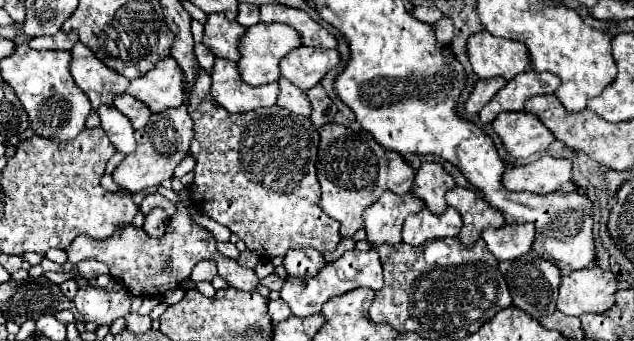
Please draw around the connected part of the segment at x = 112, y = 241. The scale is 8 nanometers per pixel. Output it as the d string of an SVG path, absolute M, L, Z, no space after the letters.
M187 202L177 204L177 212L171 216L167 230L161 238L149 238L143 230L135 226L125 226L123 230L117 230L111 238L105 238L105 240L77 236L71 242L67 256L71 264L77 264L89 258L105 262L109 266L111 276L117 278L133 296L161 296L167 290L177 288L185 278L191 276L193 266L201 260L217 262L219 276L225 278L233 288L255 290L259 284L255 270L239 266L233 258L227 258L217 250L215 238L203 226L191 220Z

